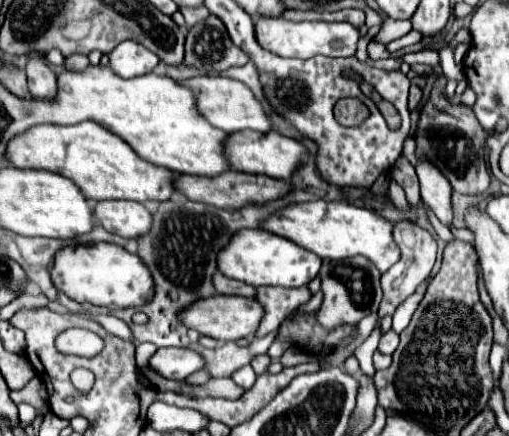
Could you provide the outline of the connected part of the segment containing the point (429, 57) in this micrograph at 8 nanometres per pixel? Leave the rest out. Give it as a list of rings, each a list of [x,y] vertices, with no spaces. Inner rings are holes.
[[[421,50],[421,52],[415,52],[415,54],[405,54],[403,60],[409,62],[409,64],[437,66],[439,64],[439,52],[437,50]]]

